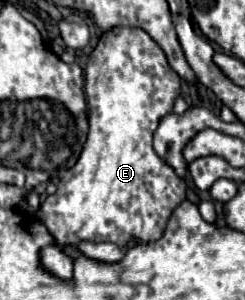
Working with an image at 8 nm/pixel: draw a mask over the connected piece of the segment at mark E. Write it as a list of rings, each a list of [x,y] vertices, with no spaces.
[[[117,26],[117,28],[105,32],[105,34],[99,38],[99,44],[97,44],[97,48],[91,52],[91,56],[89,56],[89,60],[87,60],[87,68],[85,68],[85,94],[87,94],[87,106],[89,106],[89,134],[87,134],[87,142],[85,142],[85,146],[83,146],[83,152],[81,152],[77,164],[63,174],[63,178],[61,178],[59,184],[57,184],[57,192],[55,192],[53,196],[47,196],[45,202],[41,204],[39,212],[37,212],[37,220],[43,222],[43,224],[49,228],[49,232],[53,234],[53,238],[57,240],[57,246],[47,246],[47,248],[41,250],[41,264],[43,264],[45,270],[49,270],[51,274],[55,274],[55,276],[59,276],[59,278],[71,278],[71,274],[73,274],[73,262],[71,262],[71,258],[69,258],[67,254],[61,252],[61,246],[65,246],[65,244],[75,244],[75,246],[77,246],[81,240],[93,240],[93,242],[113,242],[113,244],[117,244],[119,248],[125,248],[131,240],[153,242],[153,240],[157,240],[157,238],[163,234],[165,224],[167,224],[167,220],[169,220],[173,208],[185,200],[185,182],[183,182],[181,178],[177,178],[177,174],[173,172],[173,168],[167,166],[167,164],[155,154],[151,142],[153,142],[153,134],[155,134],[155,130],[157,130],[157,126],[159,126],[159,120],[161,120],[163,116],[167,116],[167,114],[173,112],[173,104],[175,104],[175,100],[179,98],[179,88],[181,88],[181,78],[179,78],[179,74],[173,72],[173,68],[169,66],[169,62],[167,62],[163,50],[159,48],[159,44],[157,44],[145,30],[141,30],[141,28],[123,28],[123,26]]]

